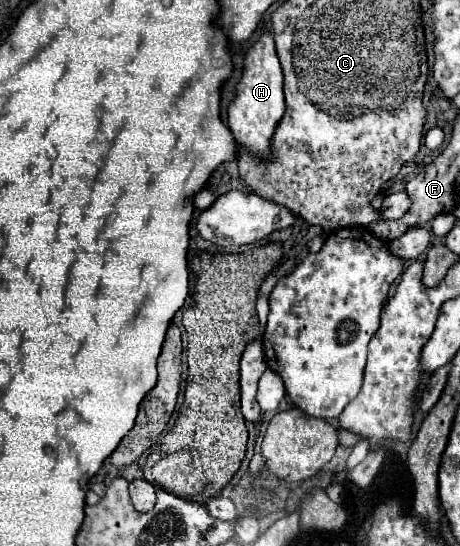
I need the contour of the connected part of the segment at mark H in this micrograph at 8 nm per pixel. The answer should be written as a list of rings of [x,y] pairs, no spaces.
[[[264,32],[252,48],[248,48],[244,56],[244,68],[240,82],[236,84],[234,100],[228,106],[228,128],[232,130],[238,144],[246,146],[254,156],[268,156],[270,138],[282,118],[284,106],[284,92],[282,92],[282,66],[276,54],[276,46],[272,32]]]

